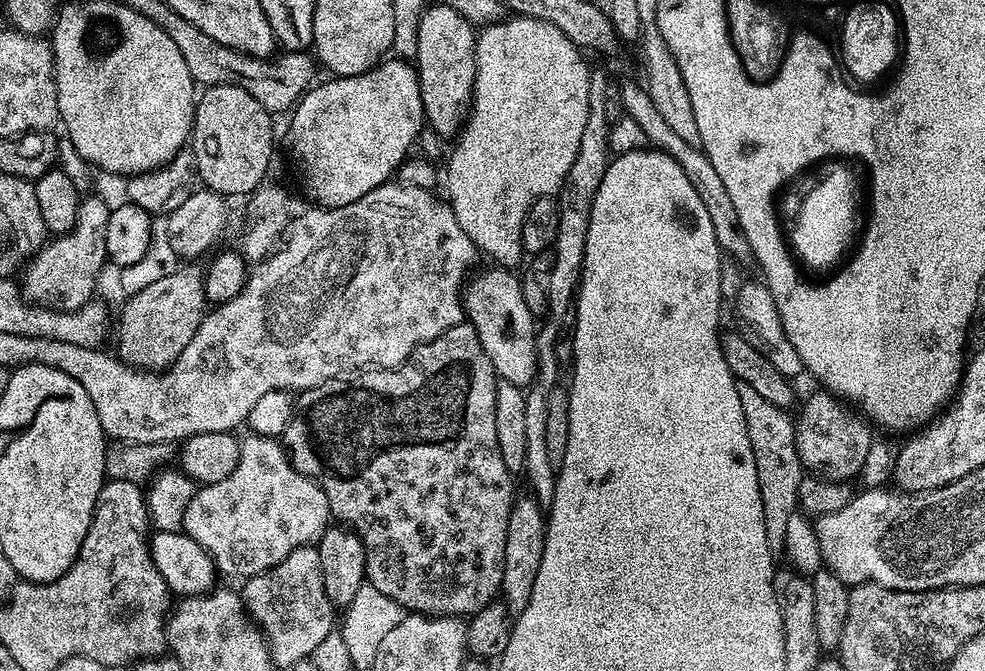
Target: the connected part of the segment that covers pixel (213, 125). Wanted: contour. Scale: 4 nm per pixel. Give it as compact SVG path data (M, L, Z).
M238 86L204 88L196 101L190 137L199 183L225 198L251 197L265 183L264 175L272 164L272 120L270 113Z

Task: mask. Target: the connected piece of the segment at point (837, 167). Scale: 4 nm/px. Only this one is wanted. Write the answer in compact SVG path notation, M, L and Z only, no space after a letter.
M826 152L824 156L817 154L808 156L805 163L787 174L796 178L792 186L796 188L796 196L794 196L796 202L792 202L792 206L788 208L776 209L775 220L784 218L786 214L796 214L794 220L798 220L798 224L796 224L796 240L781 242L783 254L788 256L792 271L798 270L798 279L801 282L812 286L827 286L833 281L838 269L852 268L864 250L866 226L872 224L874 216L874 190L870 190L872 176L858 162L838 160L832 152Z

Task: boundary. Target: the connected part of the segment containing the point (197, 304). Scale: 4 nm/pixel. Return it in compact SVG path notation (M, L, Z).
M184 262L179 265L178 268L174 270L172 274L167 274L166 278L161 278L158 282L151 283L140 293L134 293L129 295L124 301L124 309L120 312L120 325L115 325L114 336L116 332L116 349L114 349L115 355L119 359L123 360L125 364L131 364L134 368L142 368L145 370L166 370L178 359L182 354L182 350L186 350L186 346L190 346L190 338L194 338L194 334L198 330L198 326L204 321L206 315L206 309L209 307L208 299L206 298L206 290L204 289L204 273L205 269L203 267L199 268L199 263L196 262Z

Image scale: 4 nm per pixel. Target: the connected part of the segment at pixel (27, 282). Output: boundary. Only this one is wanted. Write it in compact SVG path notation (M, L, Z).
M89 195L81 199L78 222L64 236L49 239L44 247L27 261L23 269L22 295L25 300L45 308L72 312L93 299L96 279L108 260L106 254L106 222L110 204Z

